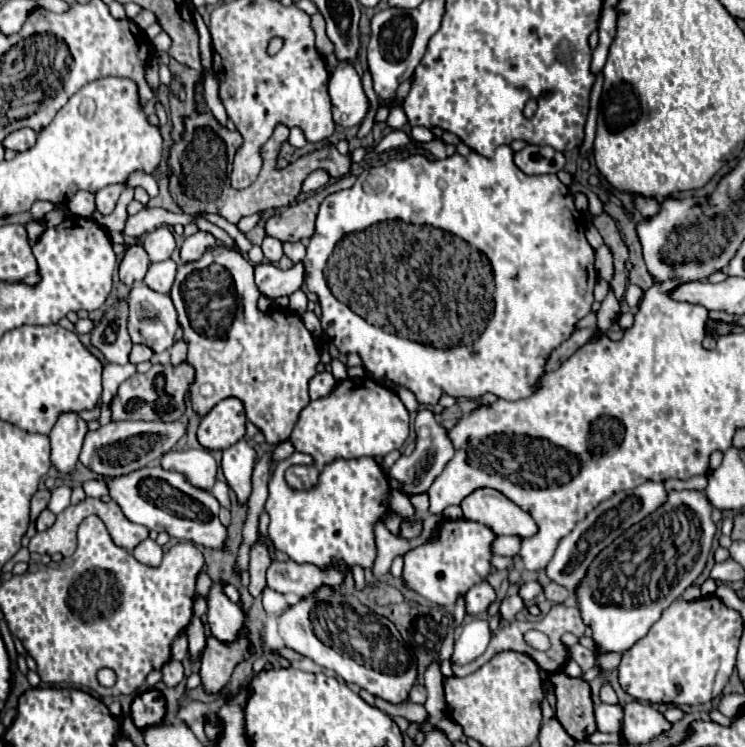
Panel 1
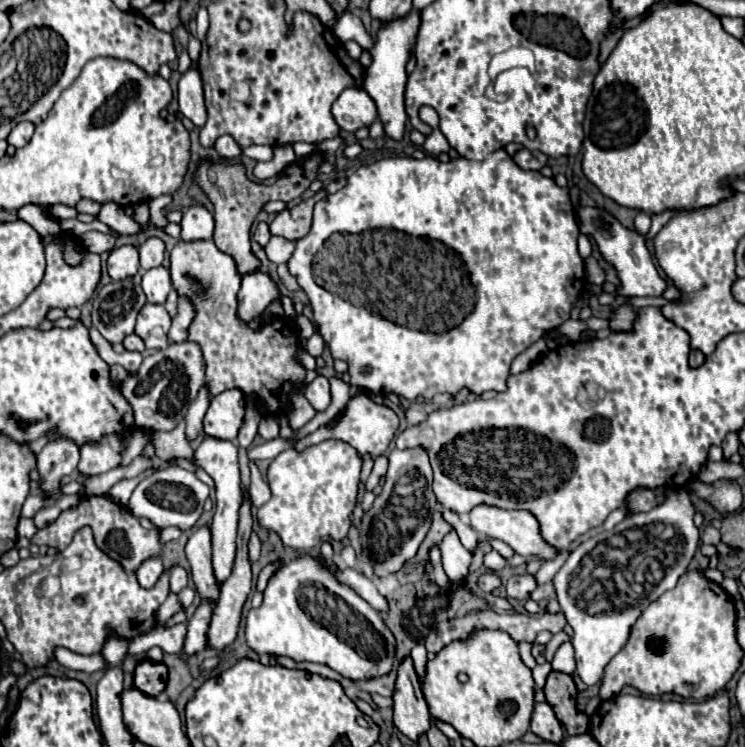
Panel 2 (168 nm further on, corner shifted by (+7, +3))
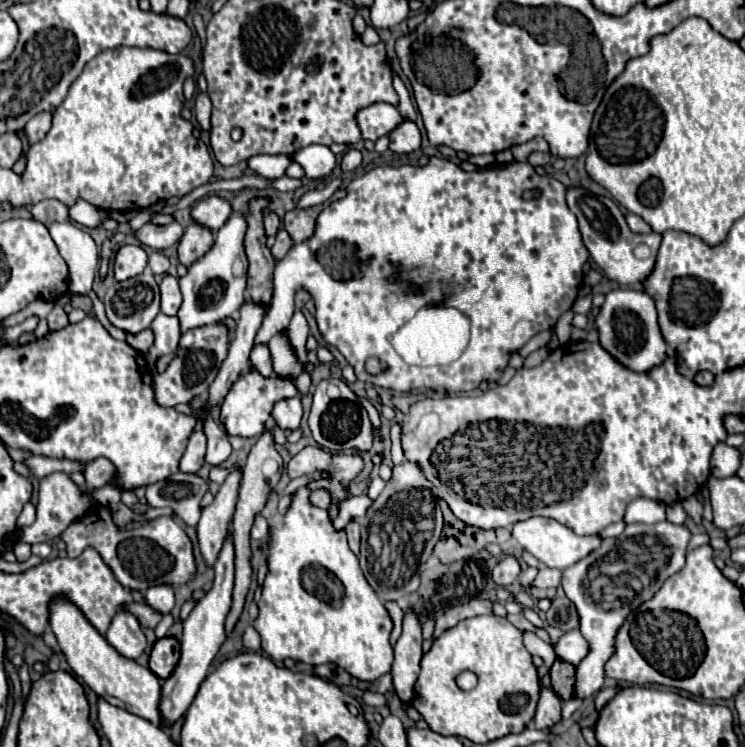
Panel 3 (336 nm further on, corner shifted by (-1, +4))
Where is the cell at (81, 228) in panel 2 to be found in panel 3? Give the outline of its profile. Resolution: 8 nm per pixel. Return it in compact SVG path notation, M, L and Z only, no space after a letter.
M47 199L31 207L31 213L37 221L51 225L53 221L67 221L67 207L61 205L57 199Z

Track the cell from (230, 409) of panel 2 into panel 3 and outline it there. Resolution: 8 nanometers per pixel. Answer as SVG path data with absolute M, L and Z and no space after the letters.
M251 369L243 373L233 387L229 389L223 405L221 405L221 421L225 423L229 435L239 435L239 437L259 437L271 419L271 409L279 399L292 398L297 395L298 390L293 381L289 379L279 379L275 377L263 377L259 371Z

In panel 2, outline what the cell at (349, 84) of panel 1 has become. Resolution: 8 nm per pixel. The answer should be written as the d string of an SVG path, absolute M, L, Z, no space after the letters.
M359 86L345 88L339 94L339 98L333 102L331 112L333 112L337 126L345 132L355 132L363 126L371 126L377 116L375 102Z

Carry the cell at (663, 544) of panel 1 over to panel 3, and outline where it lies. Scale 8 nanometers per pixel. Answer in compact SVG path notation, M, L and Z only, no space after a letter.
M659 521L653 525L627 525L621 537L613 541L605 541L601 549L587 555L573 567L563 573L563 589L565 595L575 603L579 613L579 629L589 641L589 655L577 665L575 675L575 697L587 699L601 691L603 687L603 665L615 651L615 635L631 613L631 609L639 607L643 601L651 599L661 583L677 573L685 565L685 553L689 543L689 529L685 525L675 525L669 521Z

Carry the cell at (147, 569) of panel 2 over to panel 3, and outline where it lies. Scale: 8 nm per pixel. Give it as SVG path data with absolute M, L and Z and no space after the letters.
M159 585L159 587L151 587L151 589L147 589L145 599L147 599L149 607L153 607L155 611L159 611L161 615L171 613L171 609L173 609L173 605L175 605L171 585Z

